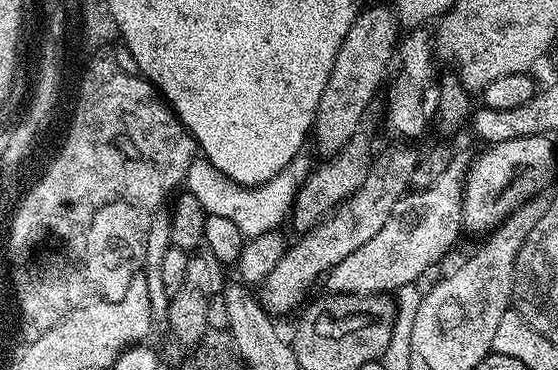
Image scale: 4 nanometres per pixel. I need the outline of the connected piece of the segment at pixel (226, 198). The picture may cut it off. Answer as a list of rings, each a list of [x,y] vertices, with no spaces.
[[[298,156],[286,170],[276,174],[270,182],[261,186],[241,186],[220,174],[210,162],[197,160],[187,175],[187,190],[199,199],[209,214],[233,220],[244,232],[262,234],[278,229],[284,218],[286,221],[293,209],[293,201],[297,199],[297,191],[300,190],[301,183],[308,178],[310,169],[311,163],[305,156]]]

